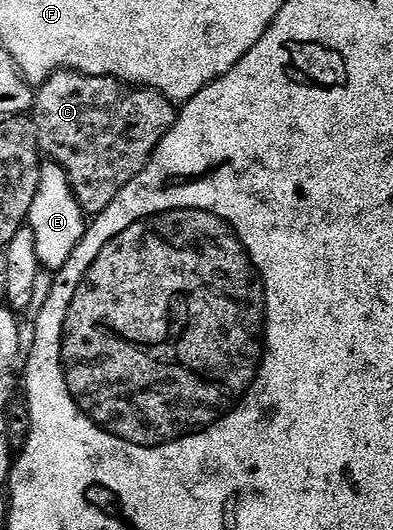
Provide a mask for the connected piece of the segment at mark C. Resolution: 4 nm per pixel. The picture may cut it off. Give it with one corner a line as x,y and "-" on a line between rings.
59,70
35,90
35,102
29,117
33,128
37,128
40,151
67,173
75,199
81,204
84,215
94,216
105,212
105,208
117,200
121,188
132,182
146,168
149,160
154,158
155,149
170,135
177,117
177,106
161,92
132,86
118,78

